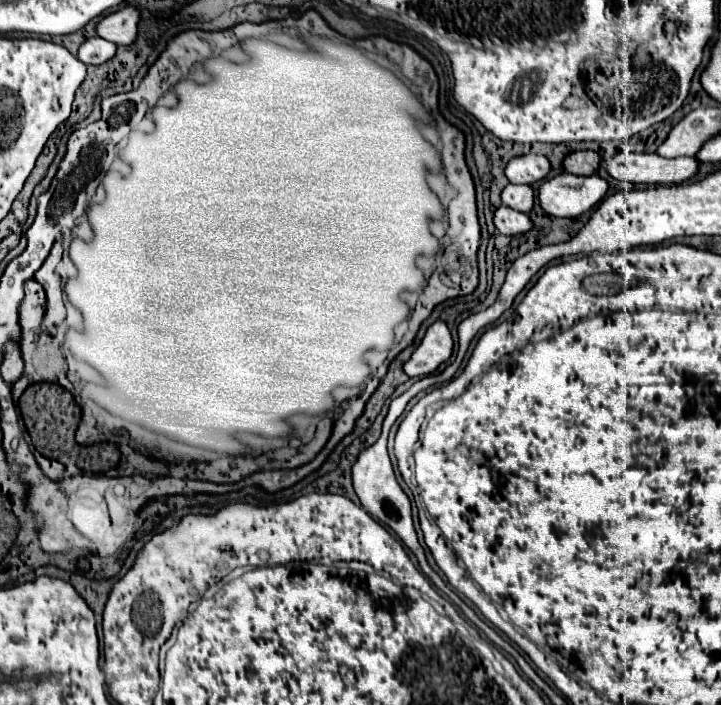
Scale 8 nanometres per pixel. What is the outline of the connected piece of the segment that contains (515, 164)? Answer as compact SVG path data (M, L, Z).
M538 154L516 156L504 168L504 174L510 180L510 184L534 184L538 180L544 180L548 172L550 172L548 158Z

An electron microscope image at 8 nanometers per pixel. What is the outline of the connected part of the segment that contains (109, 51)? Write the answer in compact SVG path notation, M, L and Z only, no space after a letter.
M94 36L94 38L88 38L88 40L80 46L76 58L78 58L80 62L88 64L88 66L90 66L90 64L98 66L98 64L104 64L106 60L110 60L110 58L114 56L114 52L116 52L116 46L114 46L114 44L110 44L110 42L106 42L106 40L98 40L98 36Z

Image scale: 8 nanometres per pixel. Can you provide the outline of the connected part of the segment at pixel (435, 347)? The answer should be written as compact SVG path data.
M436 320L428 328L422 344L414 350L412 358L404 364L404 372L410 378L422 378L436 372L436 368L452 356L452 346L450 328L442 320Z

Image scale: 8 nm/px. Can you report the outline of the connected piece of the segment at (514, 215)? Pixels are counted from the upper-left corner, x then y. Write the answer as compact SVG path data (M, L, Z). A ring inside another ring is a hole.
M500 206L494 212L494 224L506 236L524 234L524 232L528 232L532 228L532 222L530 222L530 218L526 214L510 210L508 206Z

